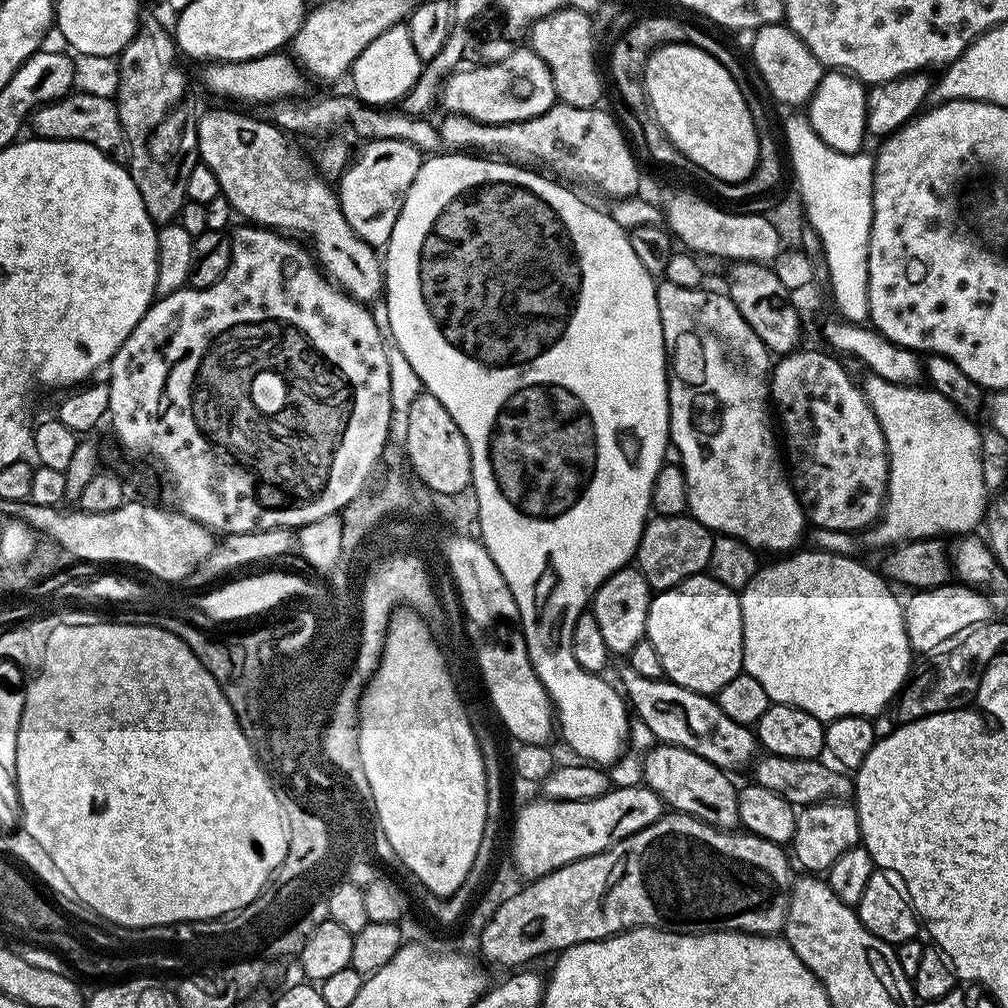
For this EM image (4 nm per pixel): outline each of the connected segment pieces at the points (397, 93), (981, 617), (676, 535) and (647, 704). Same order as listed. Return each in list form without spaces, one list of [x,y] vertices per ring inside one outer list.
[[[407,23],[390,26],[352,64],[350,81],[352,80],[351,91],[357,100],[364,104],[373,106],[396,106],[403,101],[404,96],[418,82],[422,62],[414,50],[414,42],[410,39],[410,30]]]
[[[949,582],[937,588],[921,588],[913,591],[909,600],[903,601],[904,625],[906,638],[910,642],[913,653],[932,654],[943,649],[947,640],[956,635],[967,633],[969,629],[978,627],[993,619],[993,601],[979,588],[969,588],[967,584]]]
[[[691,514],[683,516],[653,515],[642,530],[642,538],[636,547],[635,567],[646,578],[649,588],[663,590],[673,588],[686,578],[699,576],[710,562],[713,533]]]
[[[621,664],[618,670],[621,689],[633,711],[638,711],[639,721],[652,730],[657,741],[682,746],[727,772],[735,772],[755,759],[758,752],[755,731],[732,720],[713,697],[686,690],[667,678],[644,678],[631,664]]]

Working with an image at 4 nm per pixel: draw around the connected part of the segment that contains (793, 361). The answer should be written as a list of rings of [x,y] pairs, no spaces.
[[[797,350],[795,352],[789,352],[787,354],[781,355],[779,357],[780,360],[777,362],[775,361],[774,367],[771,369],[770,372],[770,400],[771,403],[774,405],[774,412],[775,415],[778,417],[780,415],[780,420],[782,423],[784,423],[784,436],[782,432],[782,448],[783,451],[786,453],[786,468],[787,471],[790,473],[790,479],[792,481],[792,489],[796,491],[796,497],[799,498],[801,506],[804,507],[804,515],[807,517],[809,521],[813,520],[813,525],[815,525],[816,528],[829,528],[832,532],[847,532],[849,534],[856,534],[856,531],[861,528],[861,530],[867,530],[872,527],[873,524],[876,523],[877,520],[880,518],[880,513],[884,511],[884,502],[888,495],[888,447],[886,446],[886,438],[882,434],[882,426],[878,422],[878,418],[874,414],[874,410],[872,407],[869,406],[867,398],[865,398],[864,393],[862,391],[861,385],[859,383],[856,384],[854,381],[851,380],[850,377],[848,377],[848,372],[846,369],[843,368],[842,365],[839,364],[838,361],[835,360],[837,357],[835,355],[829,354],[827,351],[824,352],[804,352],[805,350]]]

